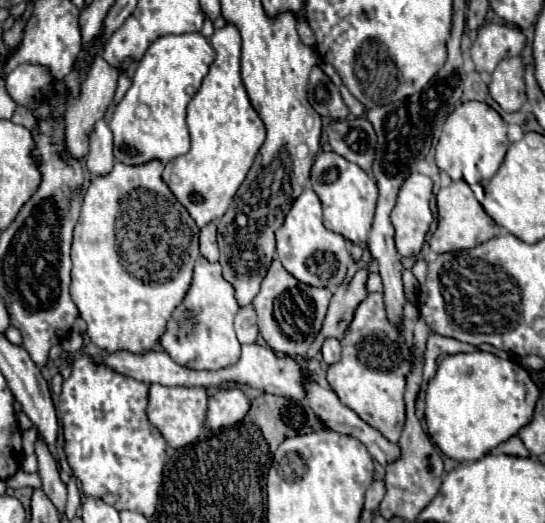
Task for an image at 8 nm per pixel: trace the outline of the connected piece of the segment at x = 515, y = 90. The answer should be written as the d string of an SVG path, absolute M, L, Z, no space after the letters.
M522 57L502 59L492 73L488 91L504 111L518 111L526 103Z

